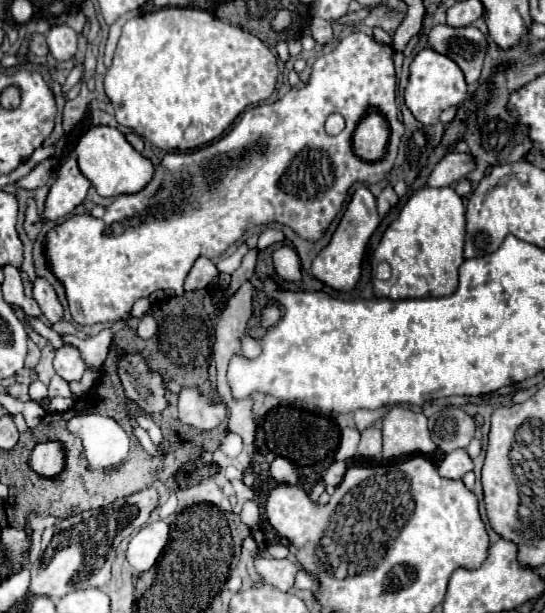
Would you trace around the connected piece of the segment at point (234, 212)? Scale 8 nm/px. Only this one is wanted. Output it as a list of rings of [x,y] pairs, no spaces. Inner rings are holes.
[[[365,33],[347,35],[331,53],[313,63],[305,87],[291,89],[275,103],[263,103],[247,109],[235,127],[203,149],[195,149],[191,153],[167,153],[151,183],[135,195],[117,197],[105,209],[103,219],[73,215],[49,233],[47,257],[53,273],[65,285],[73,319],[81,325],[115,323],[129,315],[137,299],[149,297],[159,289],[171,289],[177,295],[183,295],[183,281],[199,255],[209,259],[221,255],[247,229],[261,223],[279,221],[289,225],[303,239],[321,239],[341,211],[353,183],[371,185],[391,171],[401,135],[403,123],[397,121],[395,105],[393,49],[379,45]],[[369,109],[377,109],[387,119],[391,131],[387,151],[383,159],[375,161],[375,165],[357,157],[351,143],[353,129]],[[331,113],[341,113],[345,119],[345,129],[335,137],[327,135],[323,129],[323,123]]]

